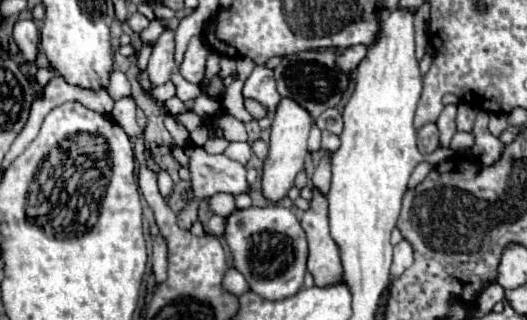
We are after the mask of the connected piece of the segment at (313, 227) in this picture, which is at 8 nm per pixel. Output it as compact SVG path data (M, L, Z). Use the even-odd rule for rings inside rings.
M313 187L313 197L309 201L309 209L301 217L301 227L307 233L309 241L309 263L307 269L311 271L315 285L325 287L337 283L343 273L339 247L335 245L329 223L327 223L327 197Z

